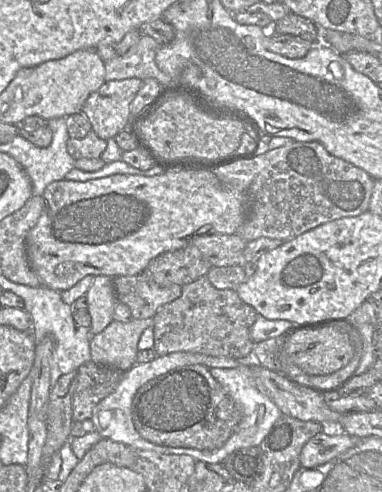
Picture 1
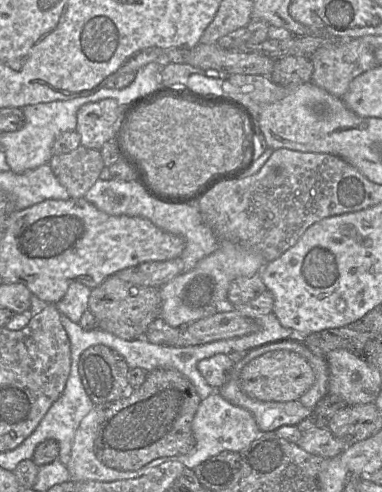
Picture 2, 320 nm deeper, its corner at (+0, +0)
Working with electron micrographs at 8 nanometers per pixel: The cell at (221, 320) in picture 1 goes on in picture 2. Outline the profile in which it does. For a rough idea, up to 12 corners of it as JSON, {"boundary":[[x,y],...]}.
{"boundary":[[174,369],[106,407],[105,466],[193,452],[202,399]]}

